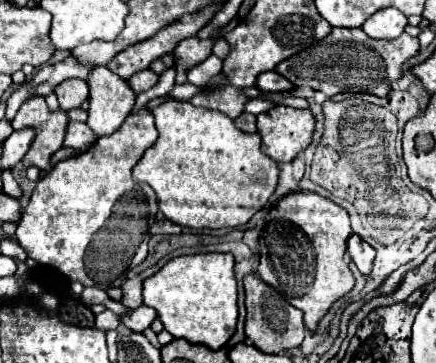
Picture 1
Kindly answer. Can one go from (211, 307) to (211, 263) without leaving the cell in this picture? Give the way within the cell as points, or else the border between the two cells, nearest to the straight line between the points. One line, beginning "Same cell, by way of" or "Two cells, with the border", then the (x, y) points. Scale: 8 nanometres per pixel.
Same cell, by way of (220, 285)

